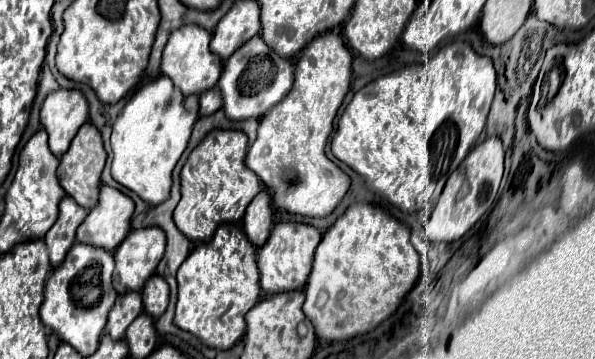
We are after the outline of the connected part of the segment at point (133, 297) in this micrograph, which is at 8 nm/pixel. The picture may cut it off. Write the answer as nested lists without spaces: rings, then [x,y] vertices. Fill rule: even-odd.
[[[137,291],[119,295],[113,309],[109,311],[109,321],[107,321],[105,331],[115,339],[123,339],[127,327],[139,313],[143,313],[143,303]]]

